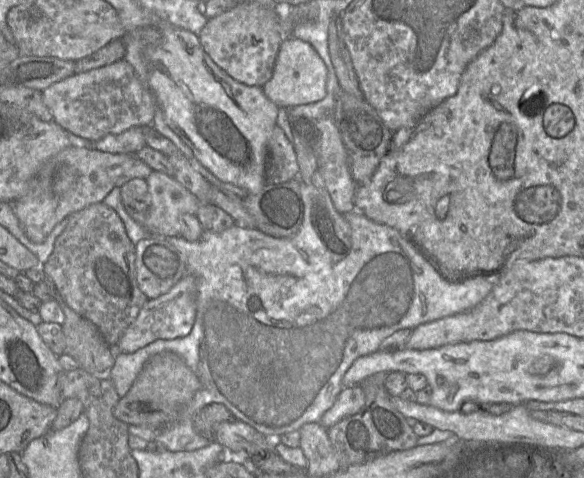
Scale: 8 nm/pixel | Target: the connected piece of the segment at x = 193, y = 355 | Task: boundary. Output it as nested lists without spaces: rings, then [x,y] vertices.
[[[326,93],[325,97],[317,102],[287,108],[293,137],[293,147],[299,167],[298,179],[300,181],[300,194],[304,205],[303,220],[295,235],[289,238],[274,238],[256,228],[245,228],[235,224],[222,232],[203,231],[202,236],[193,242],[187,241],[181,235],[166,238],[182,254],[186,262],[187,274],[193,275],[197,282],[196,319],[193,328],[185,337],[156,340],[133,353],[120,353],[114,350],[114,366],[107,373],[107,377],[112,381],[119,397],[124,397],[131,389],[145,363],[151,357],[165,352],[174,353],[179,356],[197,375],[201,387],[195,393],[181,418],[165,430],[156,431],[155,438],[152,440],[162,443],[169,451],[193,451],[210,445],[210,441],[195,432],[193,418],[197,412],[211,404],[224,405],[236,419],[250,425],[272,440],[274,448],[274,445],[277,444],[275,440],[282,434],[298,431],[306,423],[319,423],[322,416],[331,408],[337,396],[344,388],[343,376],[351,364],[361,356],[378,351],[379,344],[384,338],[397,330],[414,329],[421,324],[470,310],[478,305],[492,290],[492,283],[477,280],[477,276],[466,278],[460,282],[446,280],[426,256],[396,229],[370,220],[356,209],[349,213],[341,214],[334,208],[325,186],[324,178],[318,169],[318,131],[310,121],[301,117],[303,115],[301,112],[309,112],[313,123],[315,125],[322,125],[322,115],[326,114],[326,109],[323,106],[332,105],[333,100],[331,93]]]

